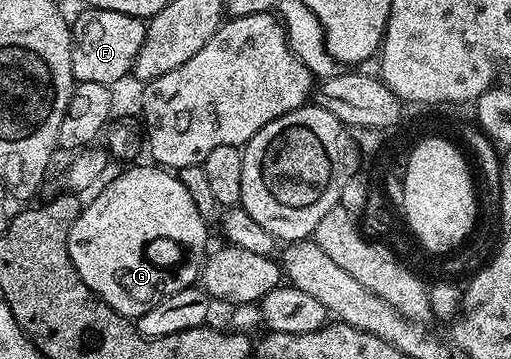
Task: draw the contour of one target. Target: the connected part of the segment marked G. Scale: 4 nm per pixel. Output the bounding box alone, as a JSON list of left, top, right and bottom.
[66,165,208,321]

